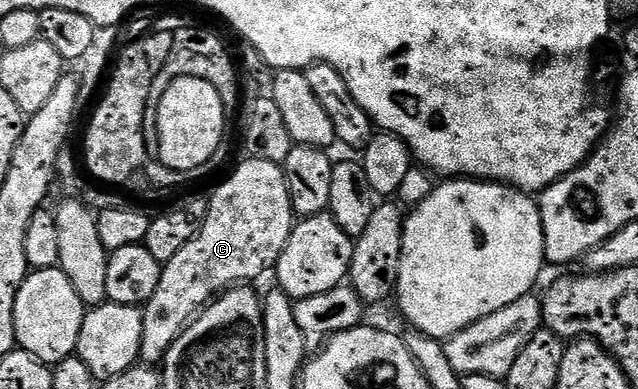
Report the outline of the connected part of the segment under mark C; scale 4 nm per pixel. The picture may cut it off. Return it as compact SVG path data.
M244 159L244 162L229 175L228 181L217 187L216 194L211 194L202 231L161 268L158 288L143 308L144 327L140 361L148 367L159 366L189 321L217 295L241 283L252 283L255 277L262 276L267 269L269 272L282 255L286 239L290 239L292 234L293 224L290 191L286 187L283 168L269 161Z

